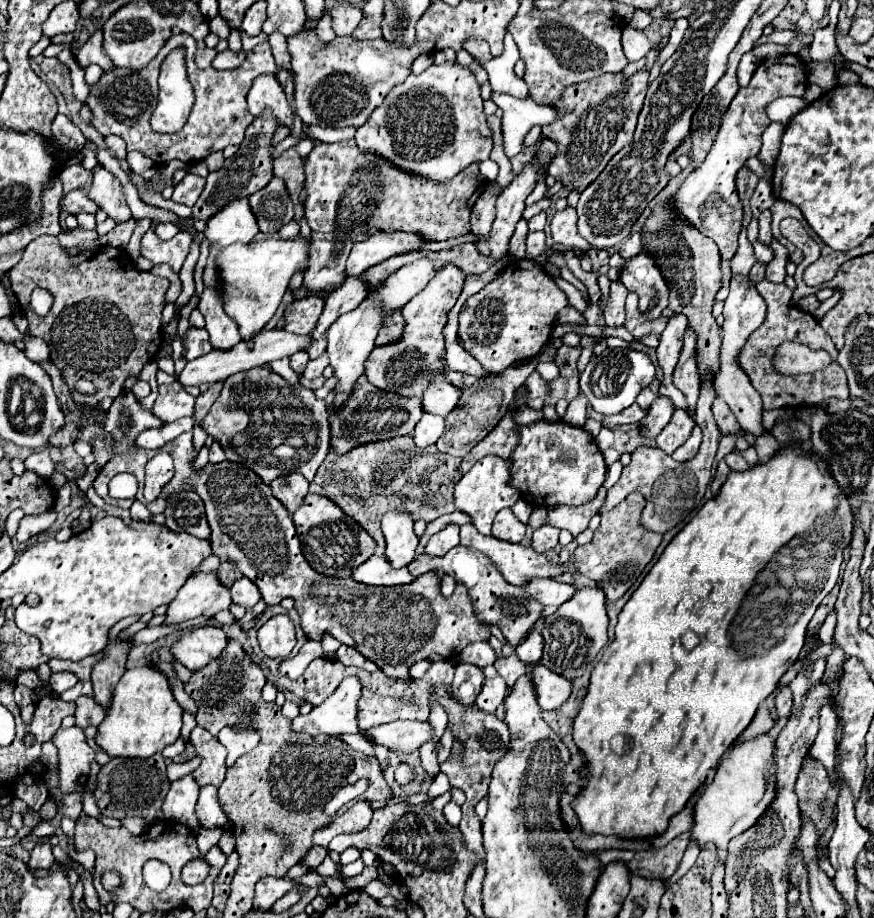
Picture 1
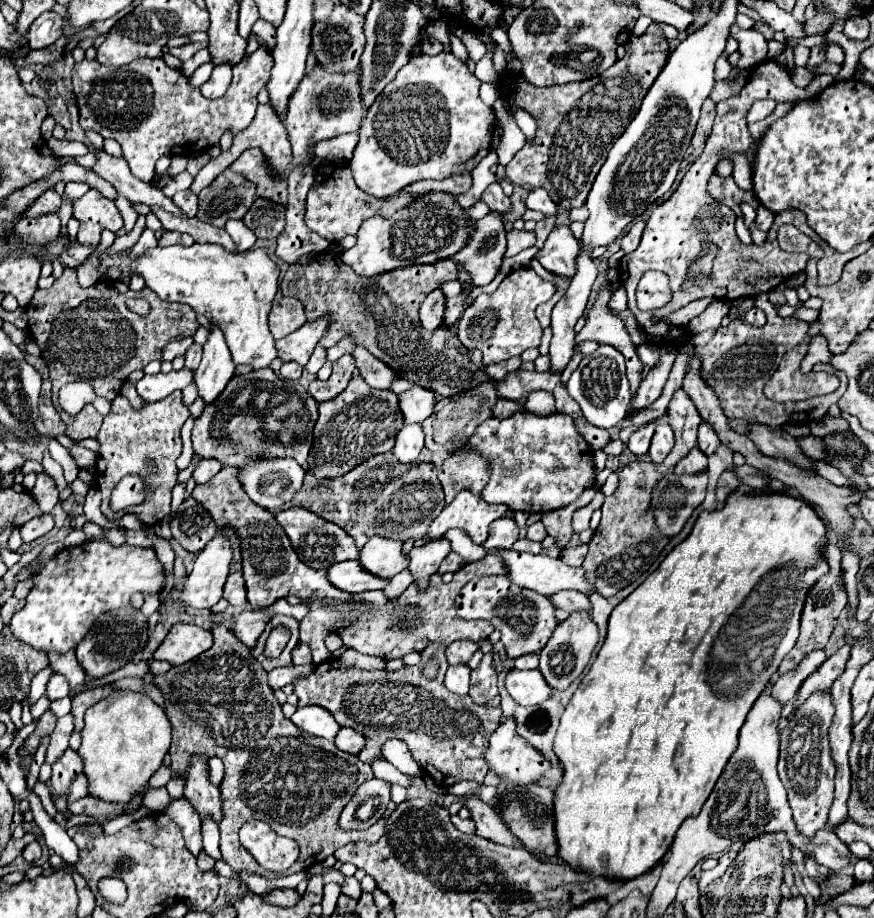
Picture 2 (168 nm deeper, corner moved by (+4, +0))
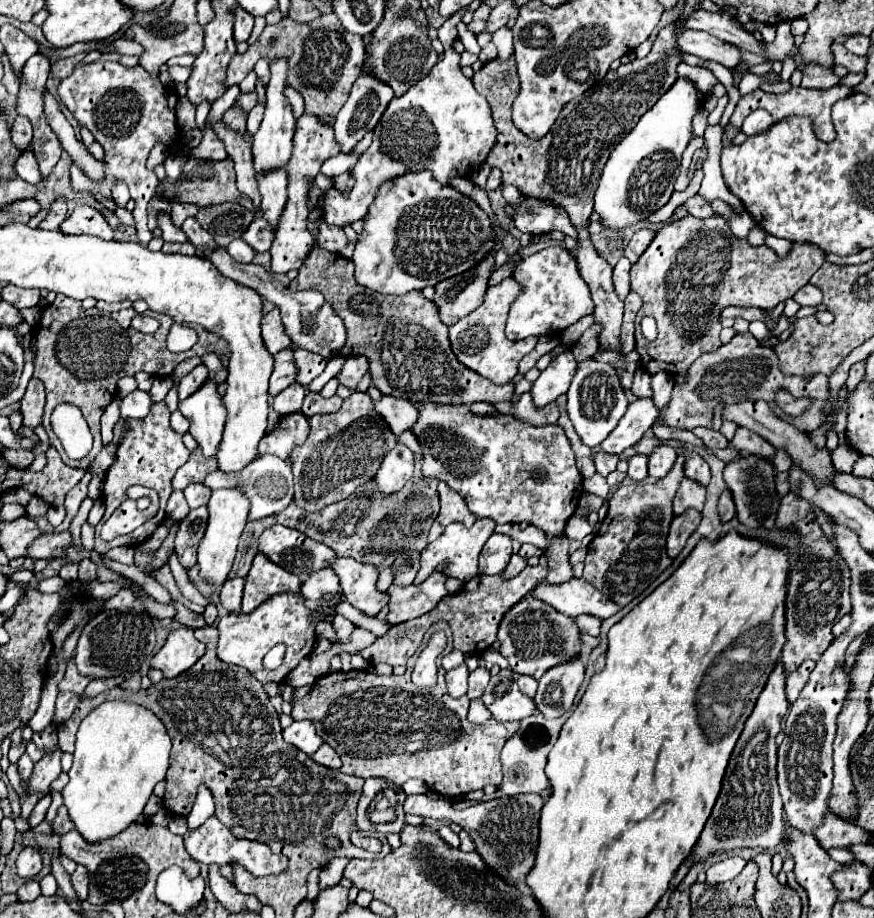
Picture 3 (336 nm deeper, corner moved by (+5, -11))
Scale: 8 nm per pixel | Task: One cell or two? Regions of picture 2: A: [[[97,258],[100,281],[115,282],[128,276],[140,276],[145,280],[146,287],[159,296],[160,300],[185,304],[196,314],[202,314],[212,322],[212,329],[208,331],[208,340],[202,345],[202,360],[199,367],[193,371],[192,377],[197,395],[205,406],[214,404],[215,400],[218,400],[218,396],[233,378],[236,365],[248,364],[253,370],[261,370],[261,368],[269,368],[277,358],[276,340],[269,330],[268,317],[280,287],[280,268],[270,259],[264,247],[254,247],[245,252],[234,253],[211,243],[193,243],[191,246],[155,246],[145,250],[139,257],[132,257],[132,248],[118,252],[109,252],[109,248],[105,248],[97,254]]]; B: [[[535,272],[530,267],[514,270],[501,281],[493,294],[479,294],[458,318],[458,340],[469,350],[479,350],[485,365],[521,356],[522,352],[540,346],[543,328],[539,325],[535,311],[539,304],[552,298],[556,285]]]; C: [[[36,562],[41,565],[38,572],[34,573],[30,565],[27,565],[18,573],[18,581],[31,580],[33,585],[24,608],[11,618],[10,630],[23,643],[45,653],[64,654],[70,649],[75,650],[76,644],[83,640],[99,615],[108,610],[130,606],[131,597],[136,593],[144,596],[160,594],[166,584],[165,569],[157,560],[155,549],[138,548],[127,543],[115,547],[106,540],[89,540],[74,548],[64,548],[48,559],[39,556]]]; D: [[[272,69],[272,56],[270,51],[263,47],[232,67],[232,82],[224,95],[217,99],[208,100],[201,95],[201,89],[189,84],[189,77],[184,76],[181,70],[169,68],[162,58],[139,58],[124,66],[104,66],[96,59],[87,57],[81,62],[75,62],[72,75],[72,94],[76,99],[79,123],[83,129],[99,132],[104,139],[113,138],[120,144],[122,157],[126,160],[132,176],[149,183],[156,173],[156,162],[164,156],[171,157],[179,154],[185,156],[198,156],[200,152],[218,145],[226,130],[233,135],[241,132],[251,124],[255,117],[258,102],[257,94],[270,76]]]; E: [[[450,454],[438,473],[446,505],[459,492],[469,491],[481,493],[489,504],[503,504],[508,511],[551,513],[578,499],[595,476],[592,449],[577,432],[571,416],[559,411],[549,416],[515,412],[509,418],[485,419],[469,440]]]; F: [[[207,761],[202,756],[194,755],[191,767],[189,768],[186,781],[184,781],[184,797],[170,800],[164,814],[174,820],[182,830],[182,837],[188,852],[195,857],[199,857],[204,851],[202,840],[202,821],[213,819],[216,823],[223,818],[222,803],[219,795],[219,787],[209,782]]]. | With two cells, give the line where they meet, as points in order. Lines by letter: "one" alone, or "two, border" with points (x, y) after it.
A: two, border (212, 325), (222, 331), (230, 351), (230, 357), (235, 365)
B: one
C: one
D: one
E: two, border (451, 455), (474, 448), (487, 461), (489, 475), (481, 492)
F: two, border (184, 796), (194, 812), (202, 820)

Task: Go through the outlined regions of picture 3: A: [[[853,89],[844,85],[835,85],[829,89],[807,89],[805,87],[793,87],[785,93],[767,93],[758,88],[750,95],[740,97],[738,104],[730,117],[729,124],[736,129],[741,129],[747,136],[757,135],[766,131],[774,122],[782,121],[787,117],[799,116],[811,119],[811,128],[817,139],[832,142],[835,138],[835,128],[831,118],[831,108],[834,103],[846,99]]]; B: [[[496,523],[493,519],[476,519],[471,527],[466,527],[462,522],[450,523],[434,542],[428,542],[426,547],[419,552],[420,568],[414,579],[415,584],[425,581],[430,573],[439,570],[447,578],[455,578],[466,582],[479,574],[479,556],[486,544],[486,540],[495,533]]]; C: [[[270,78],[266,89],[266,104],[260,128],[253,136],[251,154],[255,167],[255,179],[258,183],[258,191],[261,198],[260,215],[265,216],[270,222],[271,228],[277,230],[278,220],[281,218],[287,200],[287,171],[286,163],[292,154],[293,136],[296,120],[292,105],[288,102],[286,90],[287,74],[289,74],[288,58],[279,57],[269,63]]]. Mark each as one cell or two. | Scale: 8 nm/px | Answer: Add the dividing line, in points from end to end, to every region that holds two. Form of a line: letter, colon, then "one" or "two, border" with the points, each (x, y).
A: two, border (775, 121), (763, 108), (758, 108), (742, 122), (741, 128)
B: one
C: two, border (284, 167), (278, 166), (275, 169), (255, 172)

